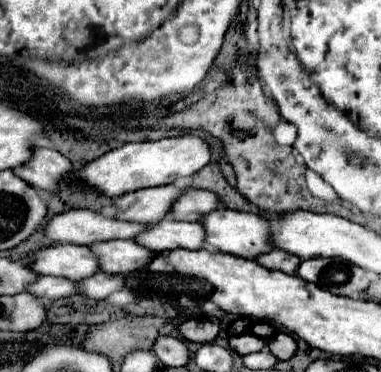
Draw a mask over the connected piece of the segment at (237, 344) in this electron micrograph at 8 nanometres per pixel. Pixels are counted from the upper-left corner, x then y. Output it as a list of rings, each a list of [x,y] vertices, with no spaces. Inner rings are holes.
[[[243,333],[243,335],[233,335],[229,337],[229,345],[235,353],[239,355],[247,355],[247,353],[255,353],[261,351],[265,347],[265,339],[255,337],[253,333]]]

